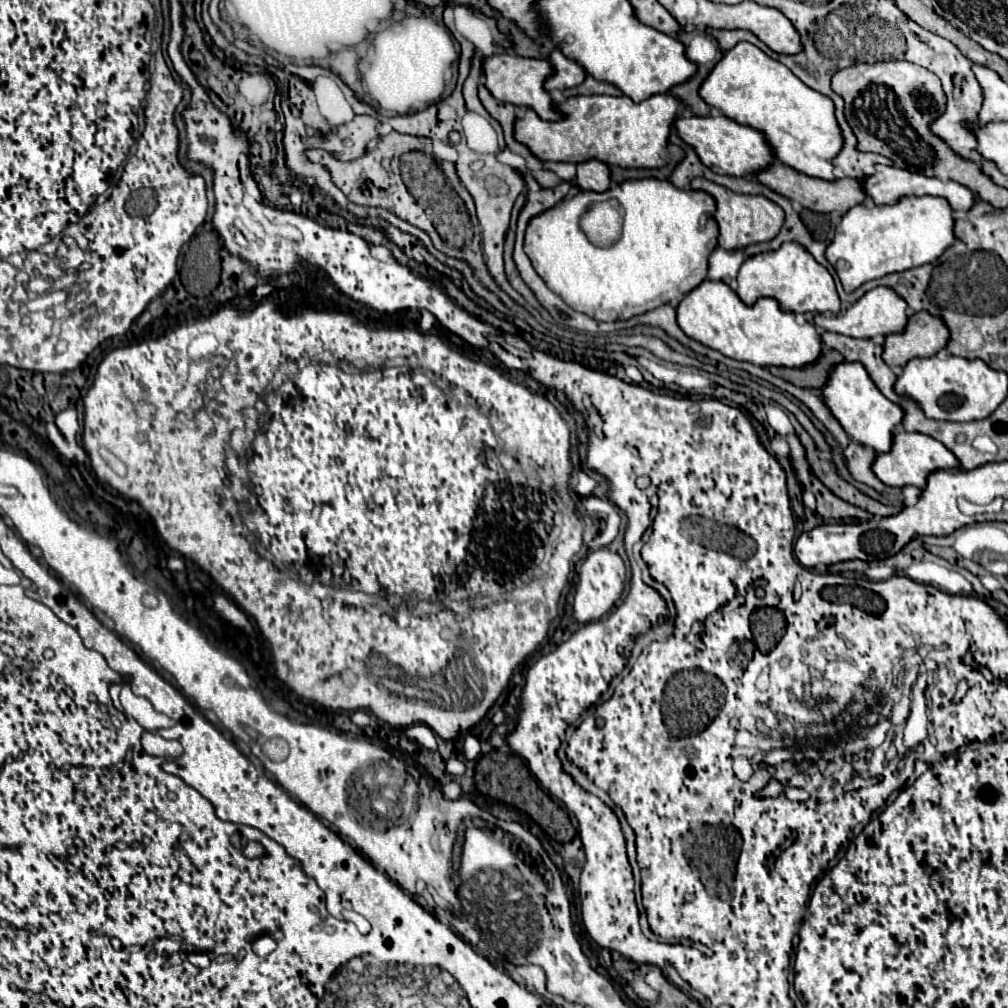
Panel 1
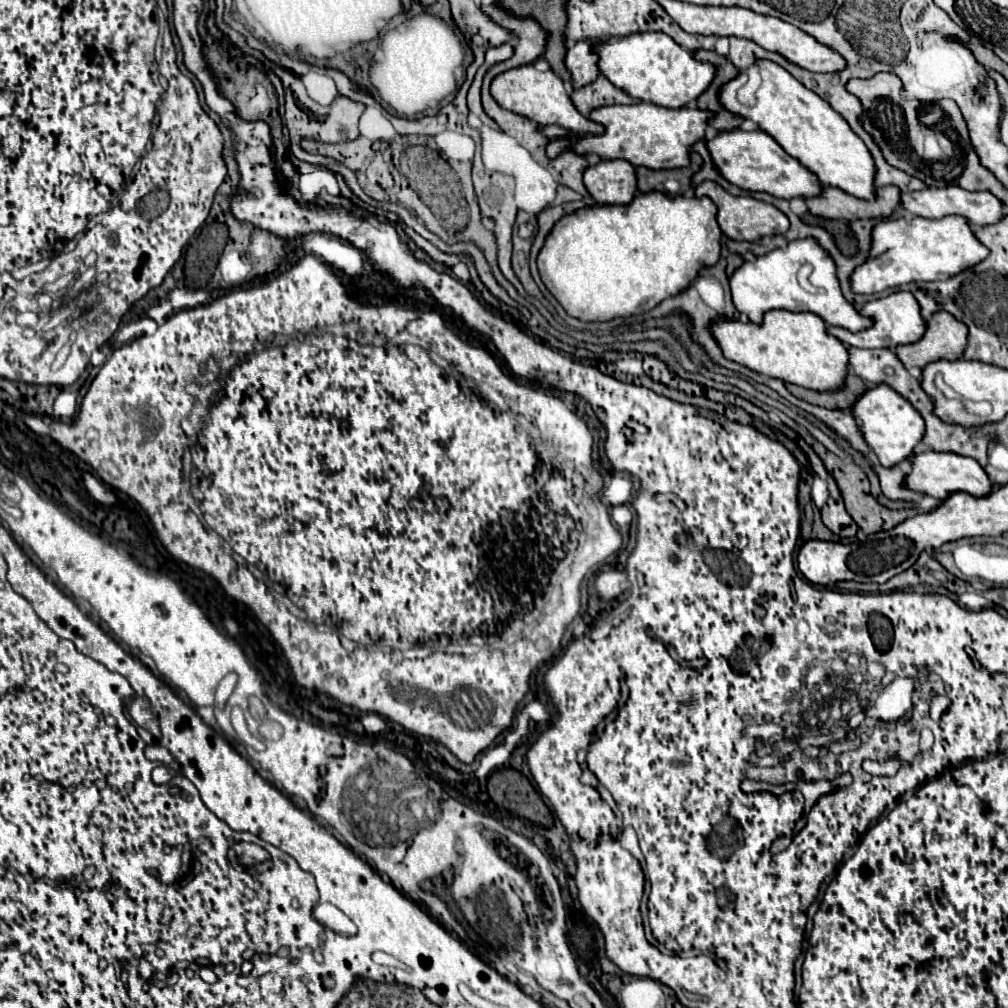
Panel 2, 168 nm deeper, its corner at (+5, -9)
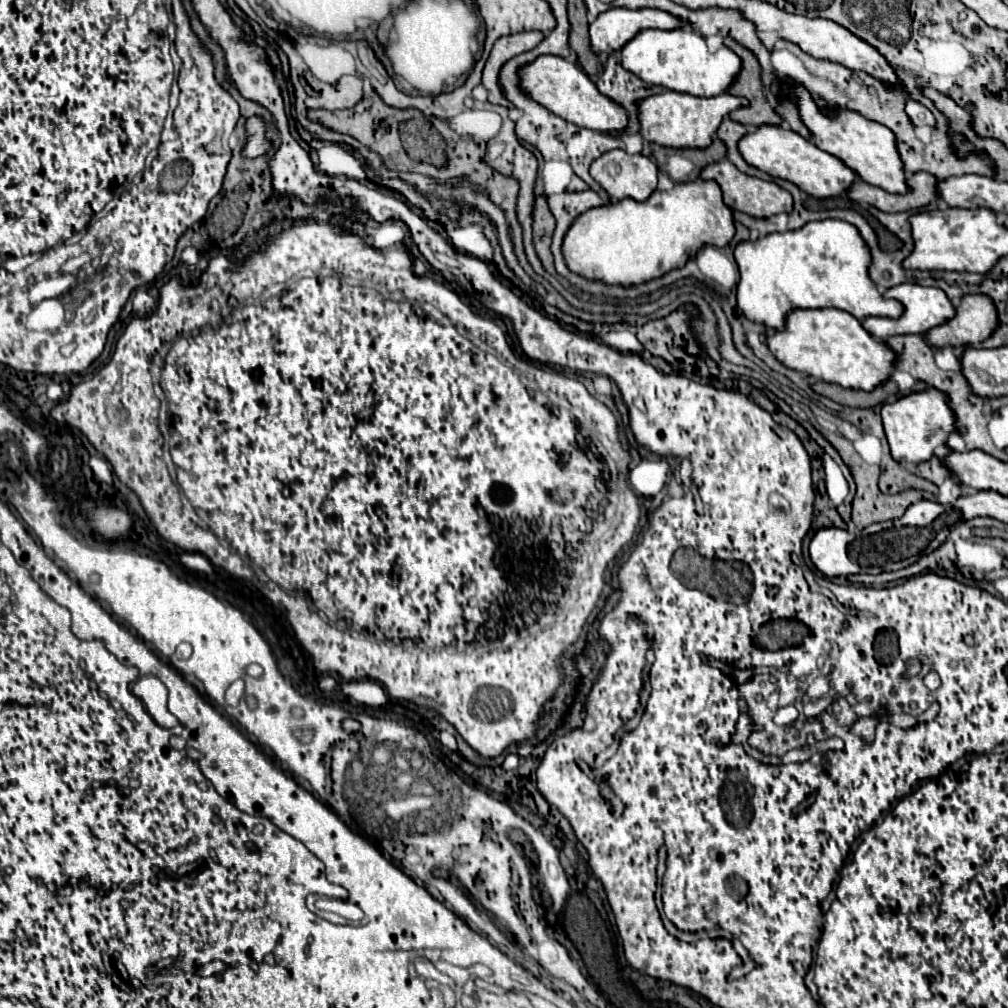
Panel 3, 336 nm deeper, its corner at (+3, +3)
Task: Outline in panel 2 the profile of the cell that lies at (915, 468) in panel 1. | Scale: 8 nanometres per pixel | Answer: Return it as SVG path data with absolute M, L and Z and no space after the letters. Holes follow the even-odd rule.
M920 452L920 454L912 454L910 462L912 462L912 470L904 478L904 486L914 492L922 492L938 500L944 500L952 492L968 492L972 496L984 496L992 490L992 482L988 480L986 472L974 458L952 454L952 452Z

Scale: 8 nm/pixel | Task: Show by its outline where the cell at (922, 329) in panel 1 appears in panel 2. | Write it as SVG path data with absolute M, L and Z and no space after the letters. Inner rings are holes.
M936 312L926 322L924 336L906 346L896 346L898 360L906 366L926 366L936 360L956 360L964 352L968 328L962 322L956 322L948 312Z

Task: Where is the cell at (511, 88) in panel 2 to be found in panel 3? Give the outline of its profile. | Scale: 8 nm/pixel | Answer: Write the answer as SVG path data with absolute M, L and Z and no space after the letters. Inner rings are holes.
M562 56L536 58L536 62L522 68L520 78L522 78L522 88L538 104L542 104L544 108L554 112L556 116L560 116L580 128L596 130L602 134L618 134L620 130L624 130L628 126L626 110L618 102L614 102L612 98L600 94L600 90L586 76L586 72L578 64L574 64Z

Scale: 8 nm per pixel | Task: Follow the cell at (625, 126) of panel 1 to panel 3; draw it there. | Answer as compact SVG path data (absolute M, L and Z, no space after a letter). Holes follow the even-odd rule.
M664 90L662 94L650 96L642 100L640 106L640 134L660 146L670 148L706 148L712 144L712 136L716 134L724 116L740 106L748 106L746 98L738 98L732 94L720 94L714 98L698 98L690 94L680 94L672 90Z

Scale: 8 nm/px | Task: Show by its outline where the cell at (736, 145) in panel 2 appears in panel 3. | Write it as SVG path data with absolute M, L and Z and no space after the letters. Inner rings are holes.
M760 126L754 132L748 132L740 144L738 144L744 160L762 172L774 176L774 178L784 178L796 184L800 190L814 198L836 198L846 194L846 190L858 180L856 172L848 168L842 160L836 156L820 150L814 142L802 138L800 134L782 128L782 126Z

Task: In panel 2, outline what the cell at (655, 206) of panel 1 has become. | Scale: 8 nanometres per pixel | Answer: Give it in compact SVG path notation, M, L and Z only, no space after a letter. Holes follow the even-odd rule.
M646 192L646 194L636 194L634 200L630 204L624 206L612 206L612 204L604 204L604 206L586 206L580 208L572 214L566 214L564 218L560 218L560 222L554 224L554 228L550 230L550 234L544 240L544 246L538 252L536 258L536 266L540 272L540 278L544 282L544 286L550 290L550 294L562 304L562 308L568 312L568 316L584 320L584 322L610 322L616 318L628 318L634 314L642 314L648 312L650 308L658 306L662 300L676 296L680 292L684 292L690 284L694 284L694 280L698 278L700 270L706 266L714 266L718 262L720 256L720 238L722 232L718 228L716 222L716 206L710 198L686 198L686 196L668 196L664 192Z

